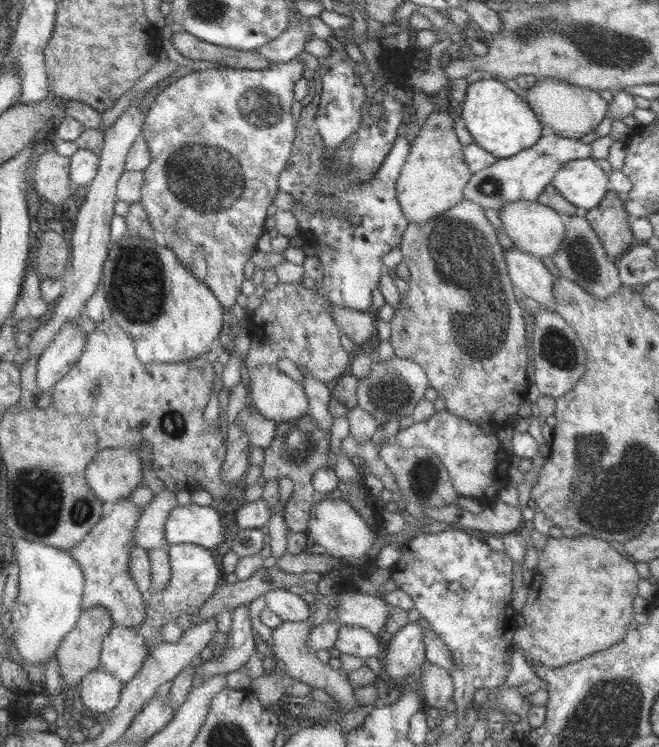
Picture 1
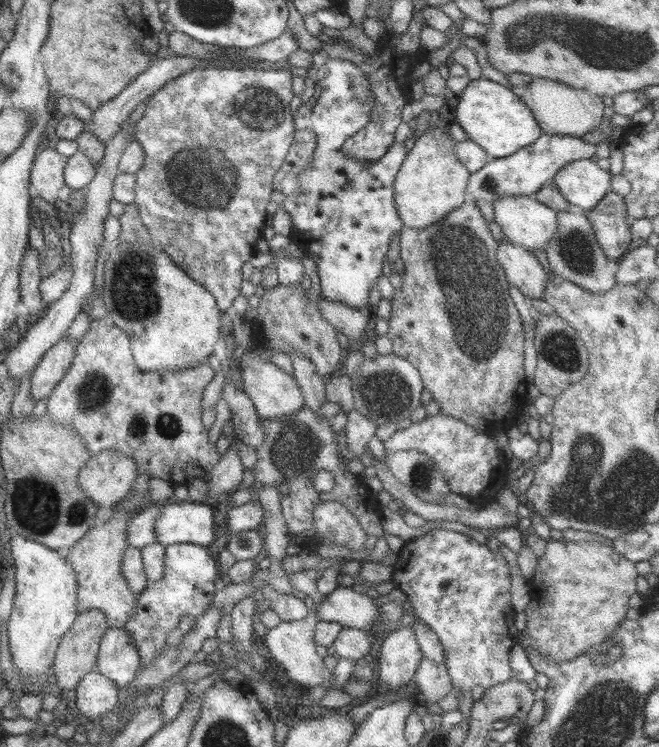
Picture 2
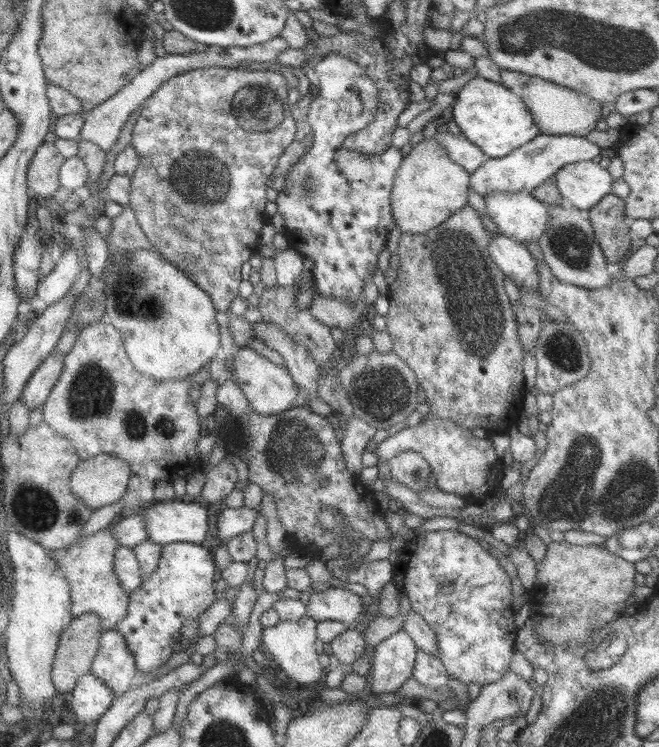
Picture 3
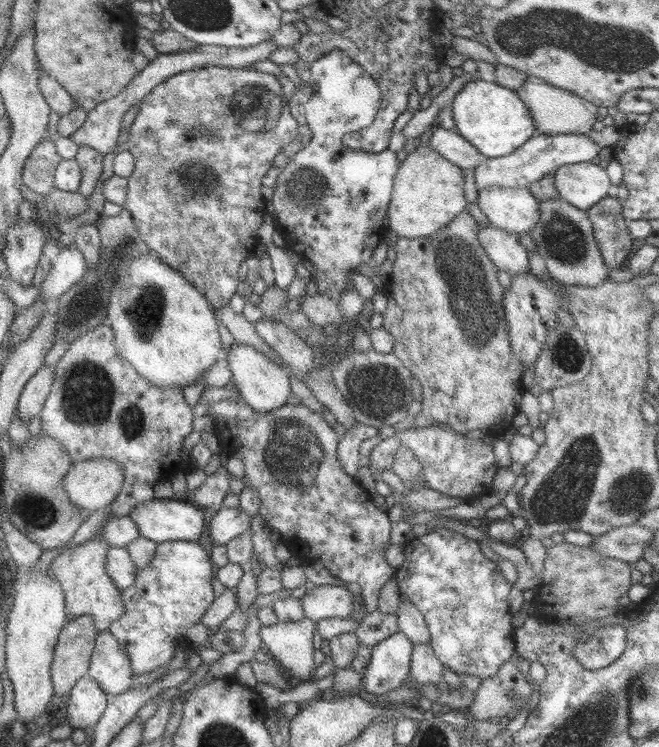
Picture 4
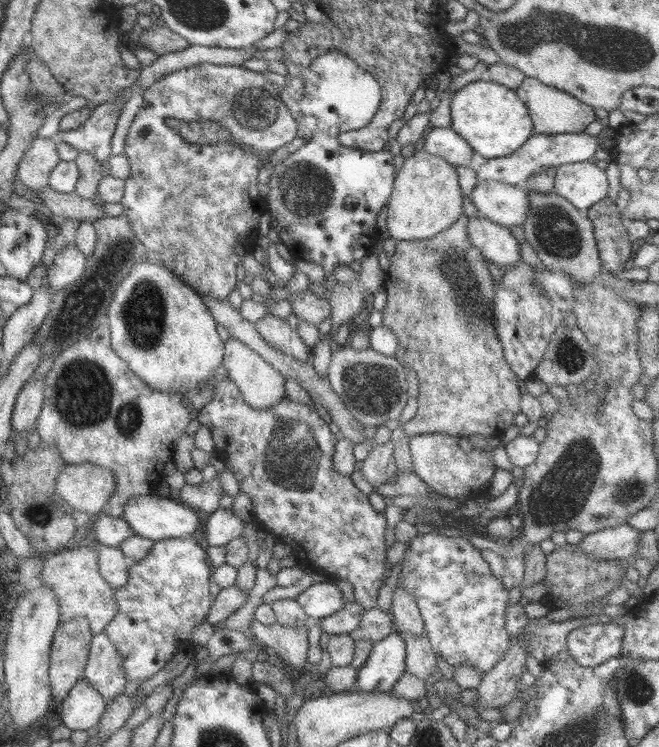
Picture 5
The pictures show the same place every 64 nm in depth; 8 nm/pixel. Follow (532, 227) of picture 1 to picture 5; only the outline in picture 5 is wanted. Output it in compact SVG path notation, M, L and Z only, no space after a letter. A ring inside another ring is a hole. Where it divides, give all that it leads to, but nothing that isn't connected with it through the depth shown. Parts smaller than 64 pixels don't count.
M476 181L469 193L471 204L477 208L477 216L510 230L511 227L522 227L528 214L527 191L522 186L511 186L497 181Z

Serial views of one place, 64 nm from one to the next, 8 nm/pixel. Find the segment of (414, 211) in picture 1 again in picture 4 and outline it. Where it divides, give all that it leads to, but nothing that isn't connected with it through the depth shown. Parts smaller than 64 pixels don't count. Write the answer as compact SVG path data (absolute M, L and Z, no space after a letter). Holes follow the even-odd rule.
M427 144L418 145L413 152L407 154L399 163L392 180L392 191L387 205L386 232L393 233L397 238L415 238L429 236L435 230L443 228L455 216L458 216L466 207L463 192L462 170L451 162L447 162L443 156L433 152Z

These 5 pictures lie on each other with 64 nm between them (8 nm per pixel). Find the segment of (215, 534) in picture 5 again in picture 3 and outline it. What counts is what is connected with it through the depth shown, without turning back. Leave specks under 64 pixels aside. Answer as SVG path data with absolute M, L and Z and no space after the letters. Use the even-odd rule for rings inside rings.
M241 505L238 508L223 508L219 511L215 528L217 528L217 538L221 543L225 543L229 538L243 534L251 529L253 521L257 516L256 510Z

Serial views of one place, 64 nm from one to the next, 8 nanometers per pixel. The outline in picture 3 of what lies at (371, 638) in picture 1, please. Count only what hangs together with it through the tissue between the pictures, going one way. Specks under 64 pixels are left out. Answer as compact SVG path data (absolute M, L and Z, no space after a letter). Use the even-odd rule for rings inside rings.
M344 629L331 642L329 642L329 650L331 650L331 659L333 665L341 664L343 669L348 670L348 666L359 657L361 653L367 652L365 642L359 630Z

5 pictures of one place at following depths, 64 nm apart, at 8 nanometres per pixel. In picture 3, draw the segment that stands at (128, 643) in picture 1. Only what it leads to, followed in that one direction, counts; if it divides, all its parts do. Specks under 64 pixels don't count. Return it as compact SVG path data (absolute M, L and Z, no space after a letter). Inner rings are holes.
M114 629L103 630L89 673L102 680L114 696L121 696L131 687L135 670L123 636Z

